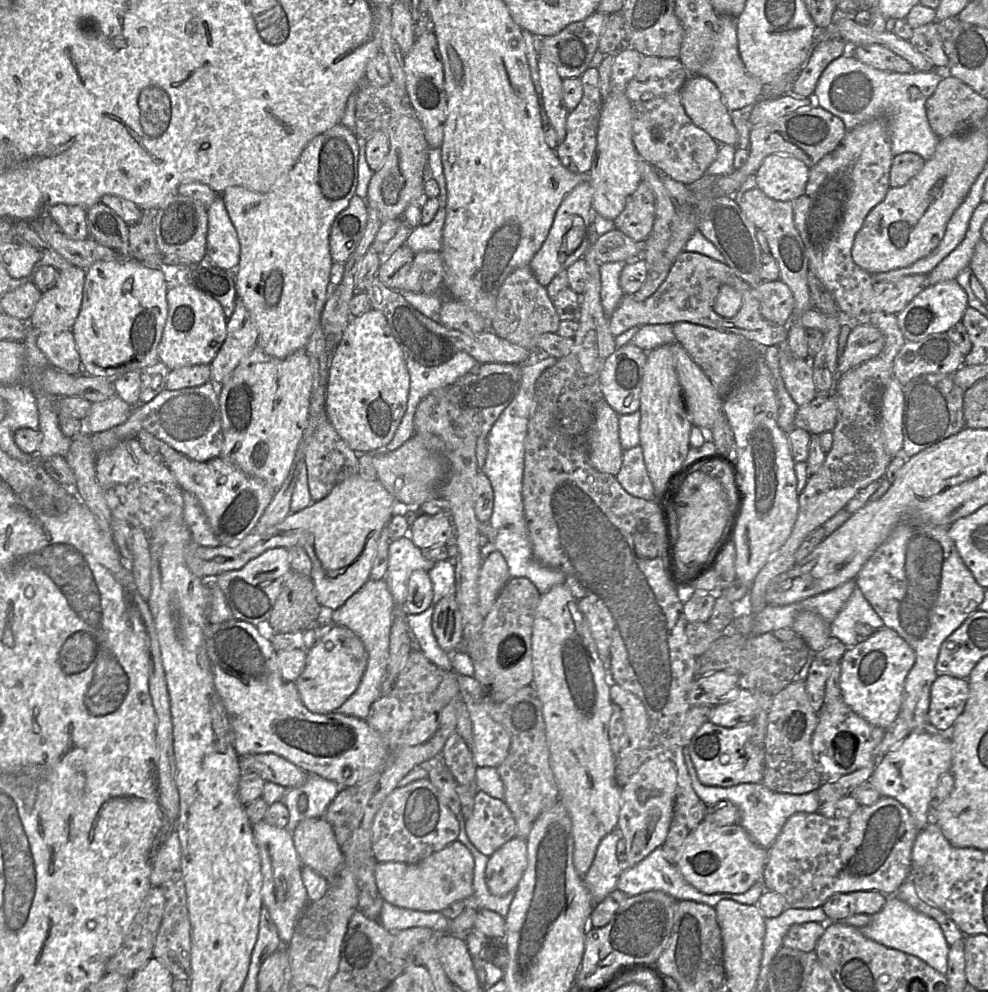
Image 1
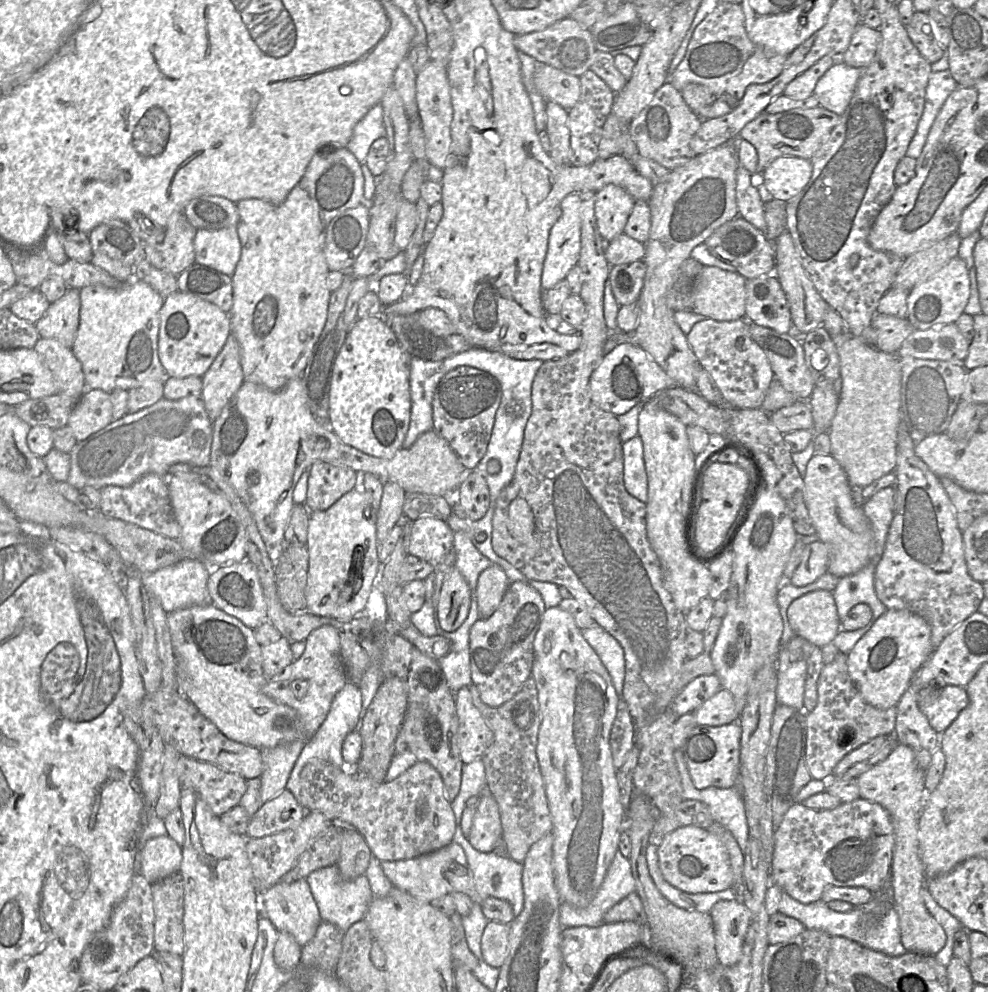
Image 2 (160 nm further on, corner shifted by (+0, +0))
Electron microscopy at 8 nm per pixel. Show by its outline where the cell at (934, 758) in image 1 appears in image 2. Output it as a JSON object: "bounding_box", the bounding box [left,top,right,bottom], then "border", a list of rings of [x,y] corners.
{"bounding_box":[856,744,945,956],"border":[[[897,744],[890,755],[856,778],[860,798],[876,802],[890,814],[894,828],[894,855],[890,880],[891,904],[899,917],[901,941],[908,952],[935,956],[945,945],[942,926],[927,910],[921,892],[926,887],[924,866],[919,854],[919,820],[926,800],[926,771],[916,761],[913,750]]]}

